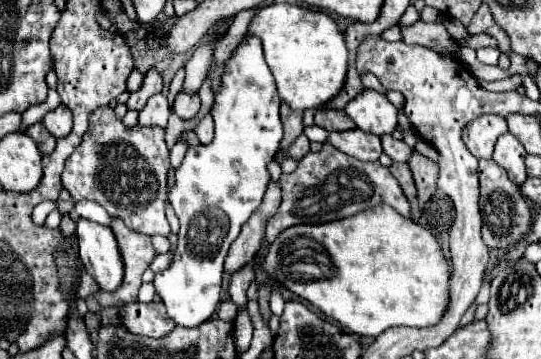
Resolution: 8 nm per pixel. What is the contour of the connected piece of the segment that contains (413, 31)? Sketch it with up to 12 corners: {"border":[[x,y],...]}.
{"border":[[441,22],[399,26],[407,44],[459,56]]}

